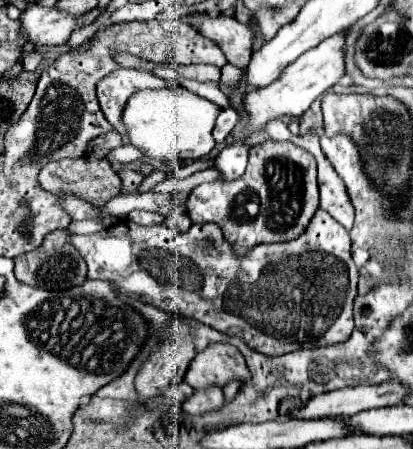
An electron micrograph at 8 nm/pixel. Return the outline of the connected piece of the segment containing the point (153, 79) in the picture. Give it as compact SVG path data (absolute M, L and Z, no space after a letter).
M116 69L108 73L108 77L100 79L96 85L100 109L106 115L106 119L112 123L112 127L124 137L124 125L120 121L122 109L128 101L128 97L138 89L162 89L162 87L176 87L156 75L134 71L134 69Z

